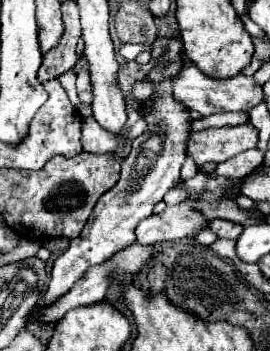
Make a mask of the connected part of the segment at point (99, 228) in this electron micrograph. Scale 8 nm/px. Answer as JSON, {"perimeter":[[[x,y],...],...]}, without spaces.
{"perimeter":[[[178,34],[168,36],[168,46],[164,48],[164,54],[156,60],[154,68],[146,74],[146,78],[152,80],[158,88],[154,100],[142,104],[142,108],[150,110],[146,116],[142,116],[148,128],[132,142],[132,150],[128,158],[122,162],[122,176],[118,184],[110,192],[100,196],[80,236],[70,240],[68,250],[54,262],[50,286],[48,292],[44,294],[46,304],[64,296],[74,286],[74,282],[78,282],[84,276],[84,272],[90,266],[102,264],[122,248],[134,244],[136,226],[140,224],[140,220],[148,218],[152,214],[154,204],[158,204],[164,198],[164,194],[180,180],[180,168],[186,160],[186,142],[190,138],[192,118],[188,108],[178,100],[174,100],[170,80],[174,80],[182,72],[182,52],[184,46],[180,36]]]}

